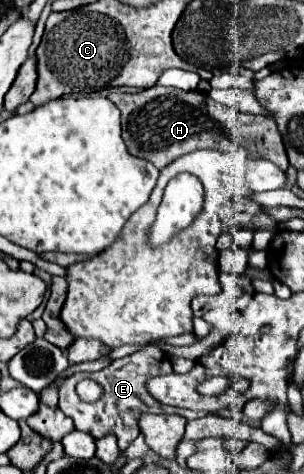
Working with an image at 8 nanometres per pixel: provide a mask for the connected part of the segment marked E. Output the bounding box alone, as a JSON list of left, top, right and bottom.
[59,346,205,452]

